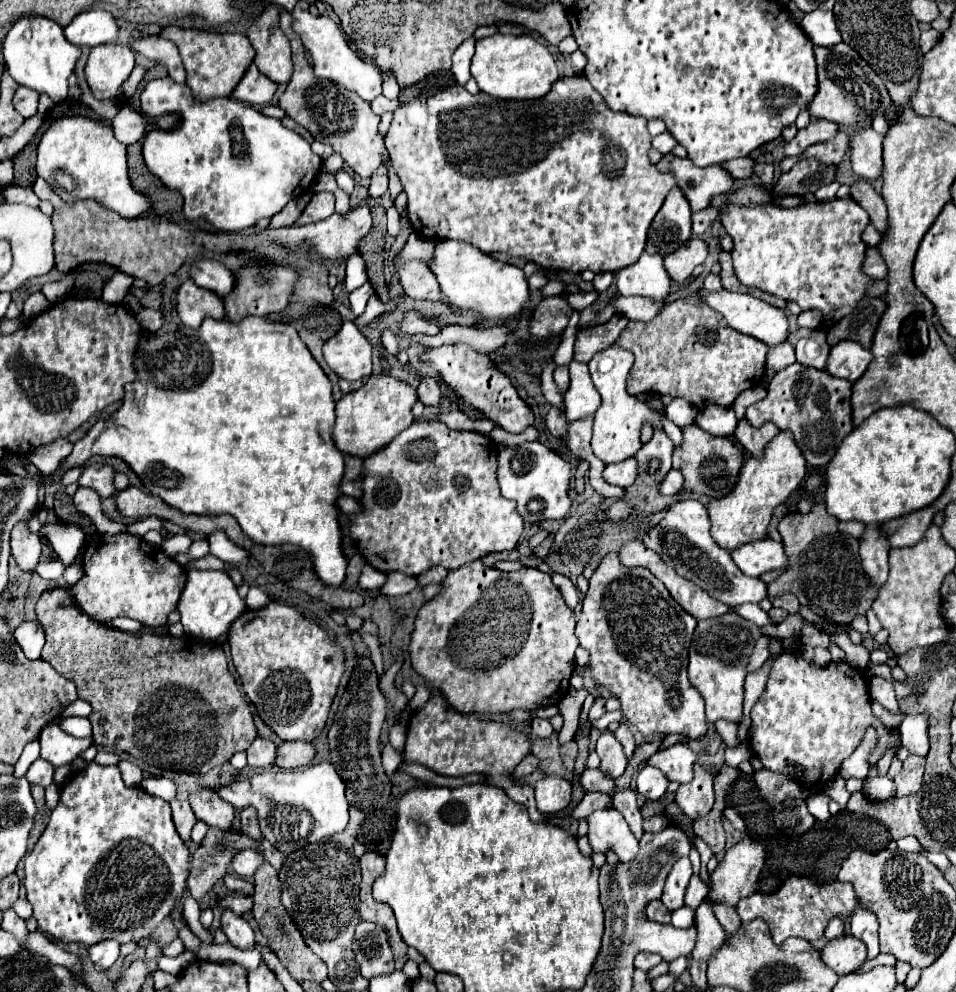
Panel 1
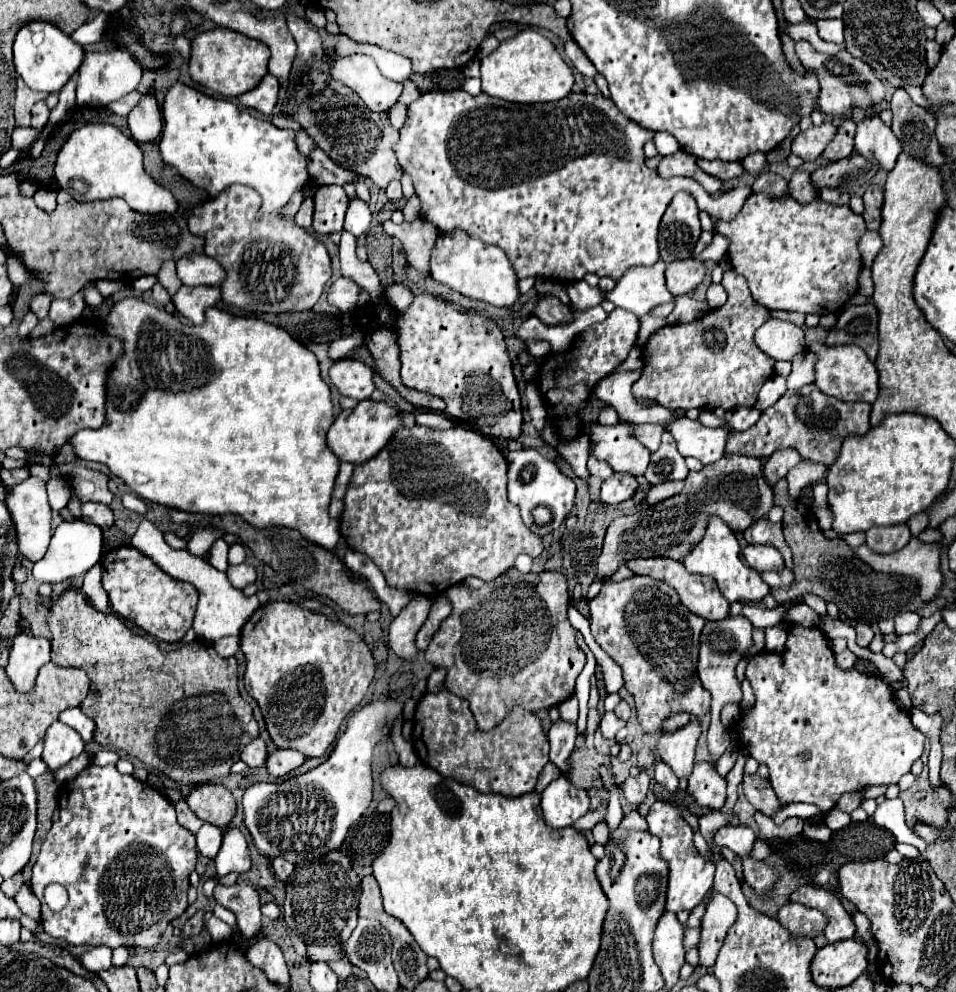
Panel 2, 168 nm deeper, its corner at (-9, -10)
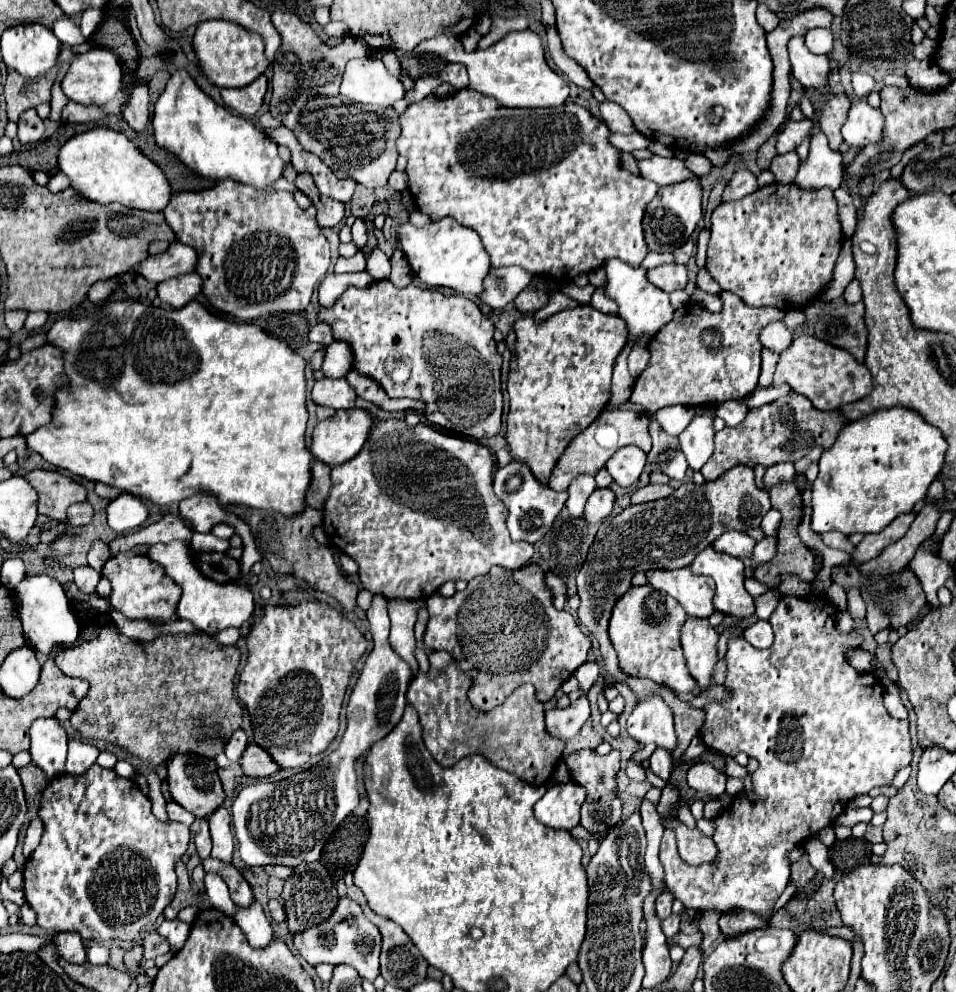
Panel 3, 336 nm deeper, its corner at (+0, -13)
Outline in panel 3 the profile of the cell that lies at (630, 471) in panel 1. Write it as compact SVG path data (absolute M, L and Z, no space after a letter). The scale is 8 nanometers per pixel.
M598 487L586 501L586 511L584 511L586 521L598 523L604 517L608 517L608 513L614 507L614 501L616 501L616 495L614 495L614 491L610 487L606 487L606 489Z

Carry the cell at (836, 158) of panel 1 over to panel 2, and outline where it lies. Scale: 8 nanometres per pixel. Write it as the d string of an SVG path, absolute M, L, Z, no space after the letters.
M847 116L839 128L835 138L829 142L829 146L823 152L825 160L843 160L849 158L853 154L853 134L855 134L855 120L851 116Z

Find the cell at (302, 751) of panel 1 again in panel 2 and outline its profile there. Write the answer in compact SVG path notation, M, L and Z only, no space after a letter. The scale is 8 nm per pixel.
M275 750L267 756L265 768L273 776L285 776L291 770L299 768L303 762L305 762L305 756L297 754L295 750Z

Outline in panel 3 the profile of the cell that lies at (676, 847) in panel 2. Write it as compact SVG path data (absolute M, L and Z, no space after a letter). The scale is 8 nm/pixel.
M662 885L662 891L660 895L656 897L656 913L660 919L666 919L670 915L670 909L672 909L672 903L674 903L674 897L672 897L672 891Z

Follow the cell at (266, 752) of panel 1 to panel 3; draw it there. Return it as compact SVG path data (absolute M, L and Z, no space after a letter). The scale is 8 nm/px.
M238 729L238 731L230 737L230 741L226 743L226 751L224 751L224 753L226 753L226 757L228 757L232 763L238 763L246 747L248 747L248 737L246 737L246 733L244 733L242 729Z

